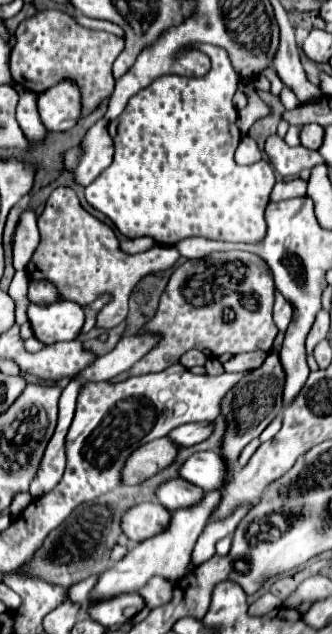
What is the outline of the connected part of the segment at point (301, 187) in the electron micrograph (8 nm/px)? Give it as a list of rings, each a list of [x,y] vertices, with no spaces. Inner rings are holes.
[[[300,177],[288,179],[288,181],[278,181],[278,183],[274,185],[274,191],[272,191],[270,201],[304,197],[304,195],[306,195],[306,187],[308,187],[308,181],[304,181],[304,179],[300,179]]]

